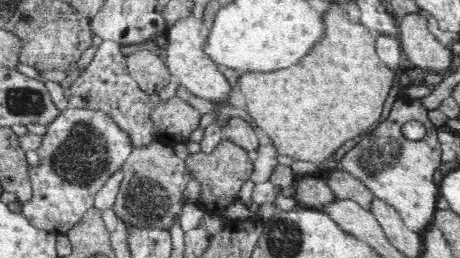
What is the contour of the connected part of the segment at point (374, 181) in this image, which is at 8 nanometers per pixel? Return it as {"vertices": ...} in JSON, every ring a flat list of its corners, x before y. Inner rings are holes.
{"vertices":[[430,122,430,125,426,127,426,137,420,143,414,143,410,159,400,157,394,163,394,167,382,169,378,173,366,173,358,165,356,157,352,157,352,155,340,157,339,165,364,183,374,196,394,207,400,214,402,221,416,234,423,231,424,225,432,223,433,213,436,211,437,197,439,195,439,179,436,173,441,165,442,153,442,146,437,140,437,128,438,125,432,125,432,122]]}

